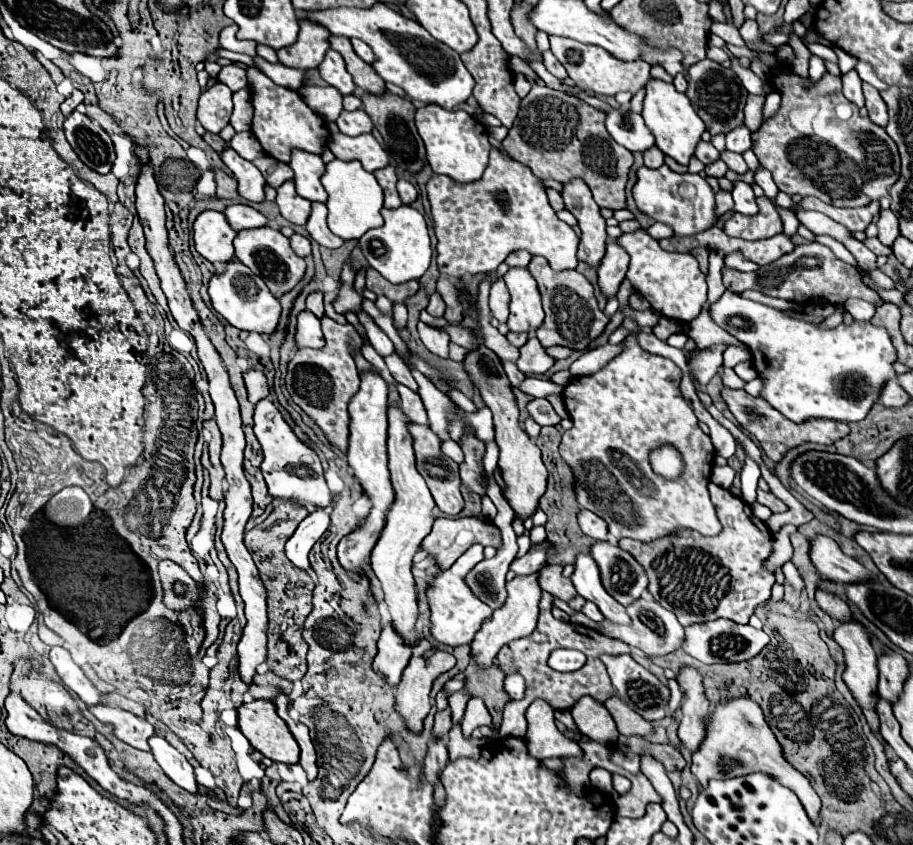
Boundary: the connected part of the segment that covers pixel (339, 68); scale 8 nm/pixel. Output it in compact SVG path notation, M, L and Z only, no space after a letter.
M333 49L327 51L323 63L319 65L319 73L321 73L323 81L329 83L331 87L335 87L341 95L353 95L355 83L343 65L343 59Z

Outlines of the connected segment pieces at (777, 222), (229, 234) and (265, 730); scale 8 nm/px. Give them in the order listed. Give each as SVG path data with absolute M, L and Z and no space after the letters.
M759 197L757 205L759 205L759 213L753 217L733 213L725 221L725 233L729 237L741 237L741 239L769 239L781 233L783 223L775 205L767 197Z
M203 211L193 225L195 249L211 263L229 263L235 259L235 235L225 215L217 211Z
M259 699L243 703L237 711L239 729L249 739L253 749L277 763L293 765L299 761L299 745L271 701Z

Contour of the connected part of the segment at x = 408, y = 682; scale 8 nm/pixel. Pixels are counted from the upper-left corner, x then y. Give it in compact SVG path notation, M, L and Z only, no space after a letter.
M421 639L413 645L413 657L409 661L409 665L405 667L403 671L403 677L401 677L401 683L397 685L395 689L395 699L397 699L397 713L401 713L401 717L405 719L407 727L411 731L421 731L423 729L423 719L427 717L431 705L429 705L429 693L431 693L431 685L433 681L449 671L451 667L455 665L455 657L447 651L441 651L441 649L435 649L427 639Z

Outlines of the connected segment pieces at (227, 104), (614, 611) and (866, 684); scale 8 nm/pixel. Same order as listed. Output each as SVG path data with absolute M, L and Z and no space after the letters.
M213 83L201 97L197 109L197 121L209 133L219 133L231 117L233 103L231 103L231 89L223 83Z
M577 555L575 557L575 563L573 563L575 571L571 575L571 581L577 589L577 593L587 599L587 601L593 601L599 611L605 615L605 619L609 621L615 621L615 623L621 623L621 625L627 625L629 617L625 613L625 607L619 605L601 585L601 579L599 579L599 567L597 563L593 561L591 555Z
M845 621L839 623L833 631L833 639L845 653L845 671L843 671L843 681L861 705L867 723L873 727L873 731L879 729L879 721L875 721L875 711L871 711L871 701L875 701L877 693L877 651L871 643L871 633L857 621Z

